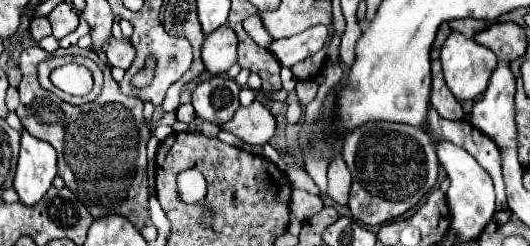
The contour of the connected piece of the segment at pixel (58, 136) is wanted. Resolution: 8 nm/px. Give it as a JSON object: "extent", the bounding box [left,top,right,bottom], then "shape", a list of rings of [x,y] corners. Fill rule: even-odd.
{"extent":[16,46,150,228],"shape":[[[32,46],[32,48],[26,48],[22,50],[20,54],[20,72],[22,72],[22,80],[20,80],[20,86],[18,86],[18,92],[20,92],[20,106],[16,110],[22,126],[36,138],[40,140],[46,140],[50,142],[56,152],[58,152],[58,176],[64,178],[66,186],[72,188],[72,192],[76,192],[78,200],[88,208],[88,212],[98,218],[98,216],[104,216],[104,214],[122,214],[126,218],[132,220],[132,224],[136,228],[142,228],[148,220],[148,184],[146,184],[146,144],[150,140],[150,128],[144,120],[144,102],[140,98],[134,98],[134,96],[126,96],[118,82],[112,78],[110,74],[110,68],[108,64],[96,54],[92,52],[90,48],[82,49],[78,46],[70,48],[58,48],[55,52],[46,52],[42,50],[40,46]],[[64,55],[82,55],[92,58],[104,72],[104,90],[102,94],[90,102],[88,106],[80,106],[80,108],[70,108],[68,102],[62,102],[60,98],[52,96],[48,90],[44,90],[40,84],[38,84],[38,78],[36,78],[36,66],[40,60],[46,60],[51,56],[64,56]]]}

